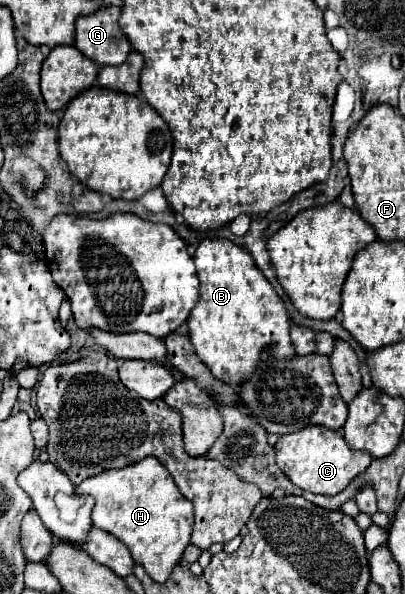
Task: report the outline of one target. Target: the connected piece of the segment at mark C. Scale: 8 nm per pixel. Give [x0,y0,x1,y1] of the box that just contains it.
[275,425,373,495]

